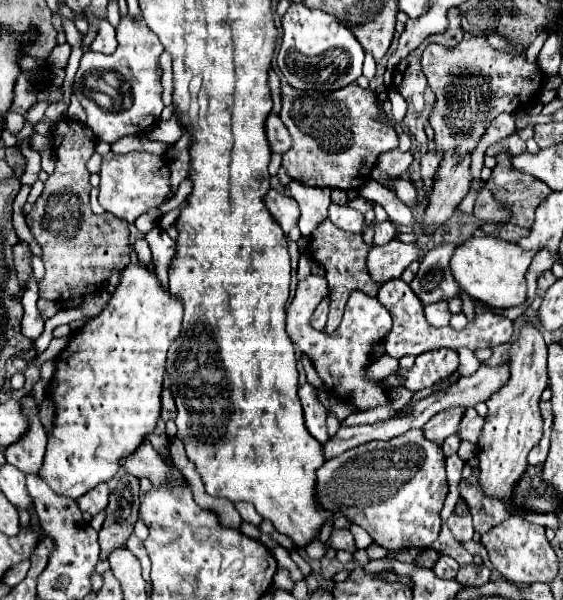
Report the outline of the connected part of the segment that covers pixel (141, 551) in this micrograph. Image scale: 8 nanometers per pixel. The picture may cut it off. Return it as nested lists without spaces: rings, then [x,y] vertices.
[[[133,534],[133,536],[129,536],[129,540],[127,540],[127,544],[125,544],[137,558],[139,558],[139,562],[141,562],[141,566],[143,566],[143,578],[146,582],[151,584],[150,571],[151,571],[151,562],[147,552],[145,552],[145,546],[143,546],[143,542]]]

